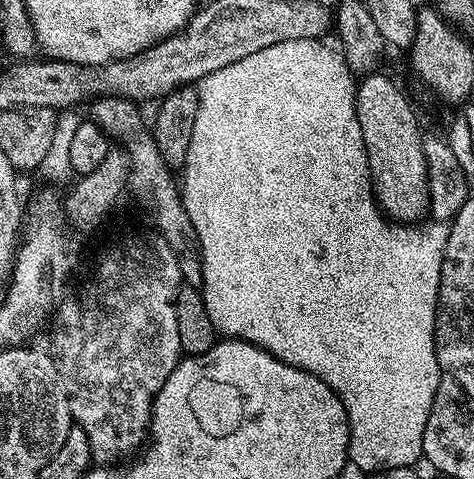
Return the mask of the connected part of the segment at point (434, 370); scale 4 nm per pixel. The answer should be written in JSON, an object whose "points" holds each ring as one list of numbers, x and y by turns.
{"points":[[303,38,302,40,286,40,282,44,270,44,270,48,262,48,254,52,254,56,246,56,246,60,238,60,234,64,226,64,226,68,218,68,218,72,210,72,210,76,200,79,196,86,196,94,200,98,200,107,196,113,196,132,194,144,188,147,188,155,182,167,184,182,179,183,181,199,184,201,186,213,193,225,193,232,197,236,200,252,201,272,203,276,202,293,206,312,210,312,210,324,214,324,217,335,225,339,239,338,242,342,249,342,266,352,273,354,278,360,290,364,294,368,302,368,318,380,322,380,340,397,348,414,430,414,434,404,434,396,438,392,440,383,440,365,436,355,436,311,440,305,440,277,442,276,442,260,446,252,449,223,435,220,425,221,423,224,397,224,389,220,384,211,376,203,376,194,372,191,372,173,368,167,368,150,362,140,362,128,358,124,356,115,356,87,354,75,344,63,344,55,339,49,327,46,327,41]]}

